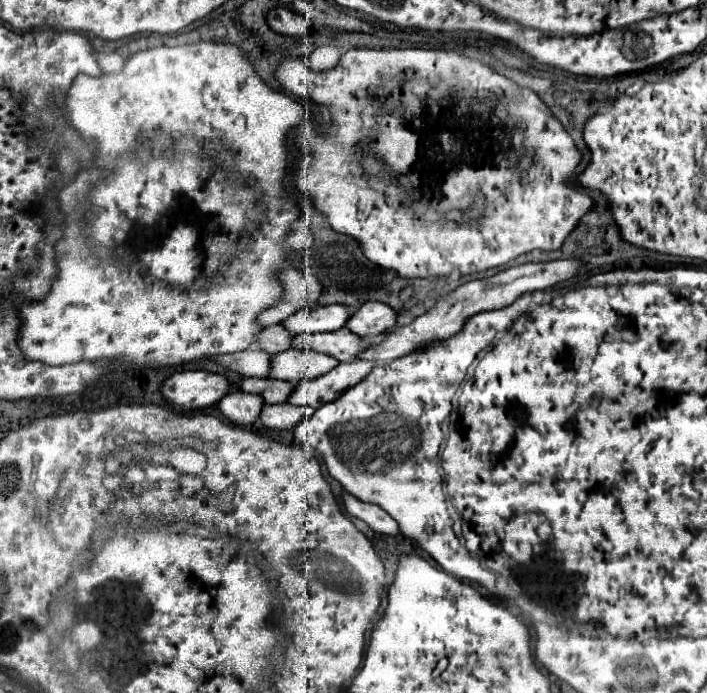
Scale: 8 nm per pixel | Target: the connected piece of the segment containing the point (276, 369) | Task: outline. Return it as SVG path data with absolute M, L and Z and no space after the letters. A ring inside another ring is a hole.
M288 349L272 357L272 371L268 377L290 381L298 385L300 381L316 379L338 365L334 357L318 351L304 351L304 349Z

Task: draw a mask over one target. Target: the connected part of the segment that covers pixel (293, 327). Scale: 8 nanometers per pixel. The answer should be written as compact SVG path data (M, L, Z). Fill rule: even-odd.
M324 305L316 309L302 309L284 321L284 327L294 335L302 333L324 333L338 331L346 325L352 313L346 305Z

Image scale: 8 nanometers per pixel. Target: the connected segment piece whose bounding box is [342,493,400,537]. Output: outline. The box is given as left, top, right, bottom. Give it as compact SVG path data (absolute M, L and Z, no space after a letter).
M344 493L344 507L350 515L362 519L366 525L370 525L370 529L374 529L376 533L380 535L390 535L390 537L398 537L400 535L400 529L398 529L398 523L378 505L372 505L372 503L364 503L360 499L356 499L354 495L350 493Z

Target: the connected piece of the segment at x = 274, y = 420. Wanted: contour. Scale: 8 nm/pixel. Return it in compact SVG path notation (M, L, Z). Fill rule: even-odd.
M288 403L264 405L260 413L260 421L264 423L264 427L270 427L270 429L294 429L310 413L312 409L306 409L300 405L288 405Z

